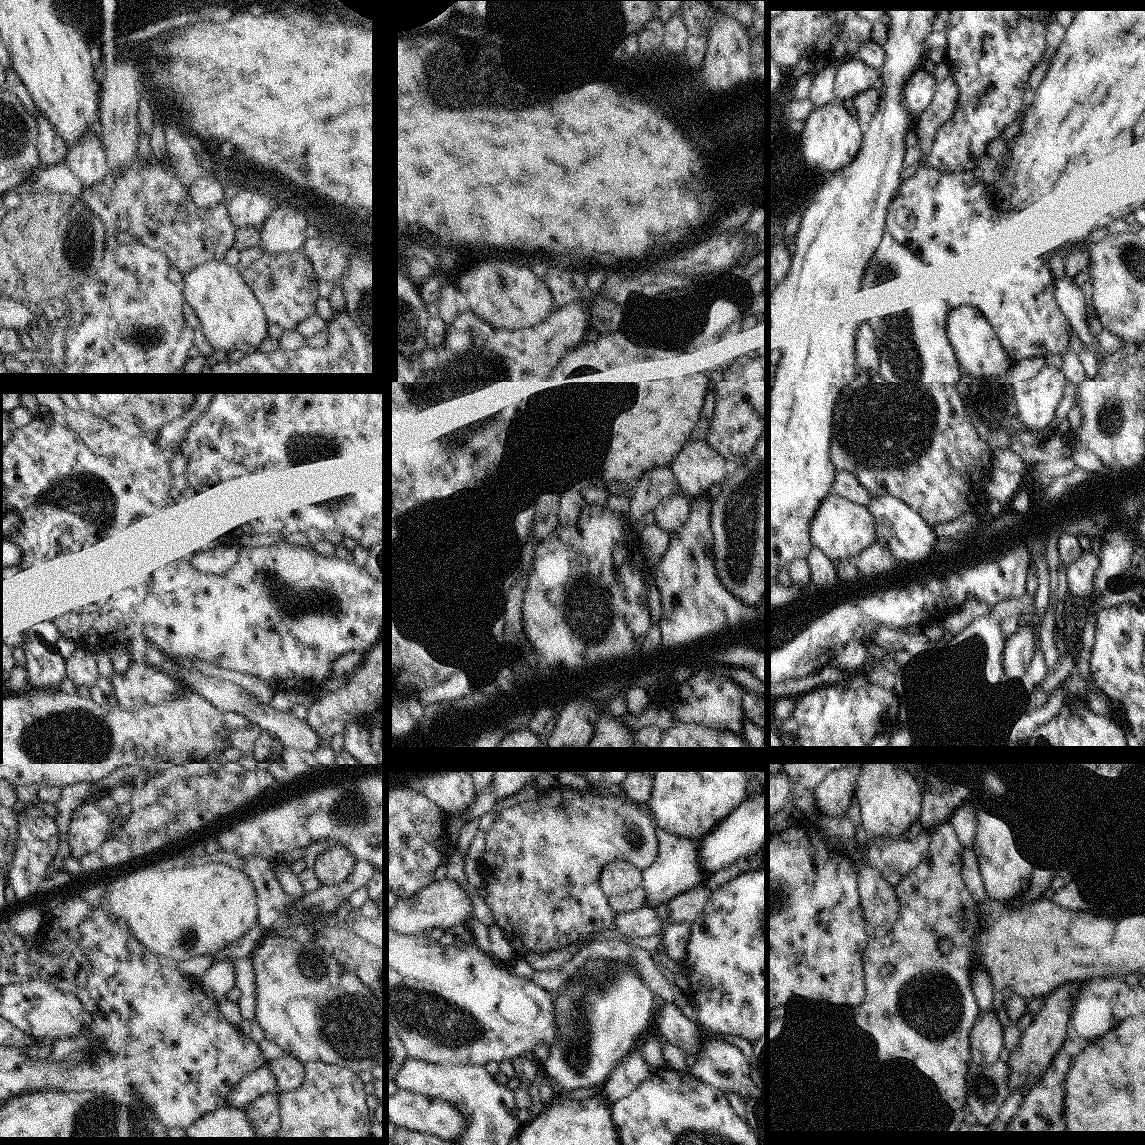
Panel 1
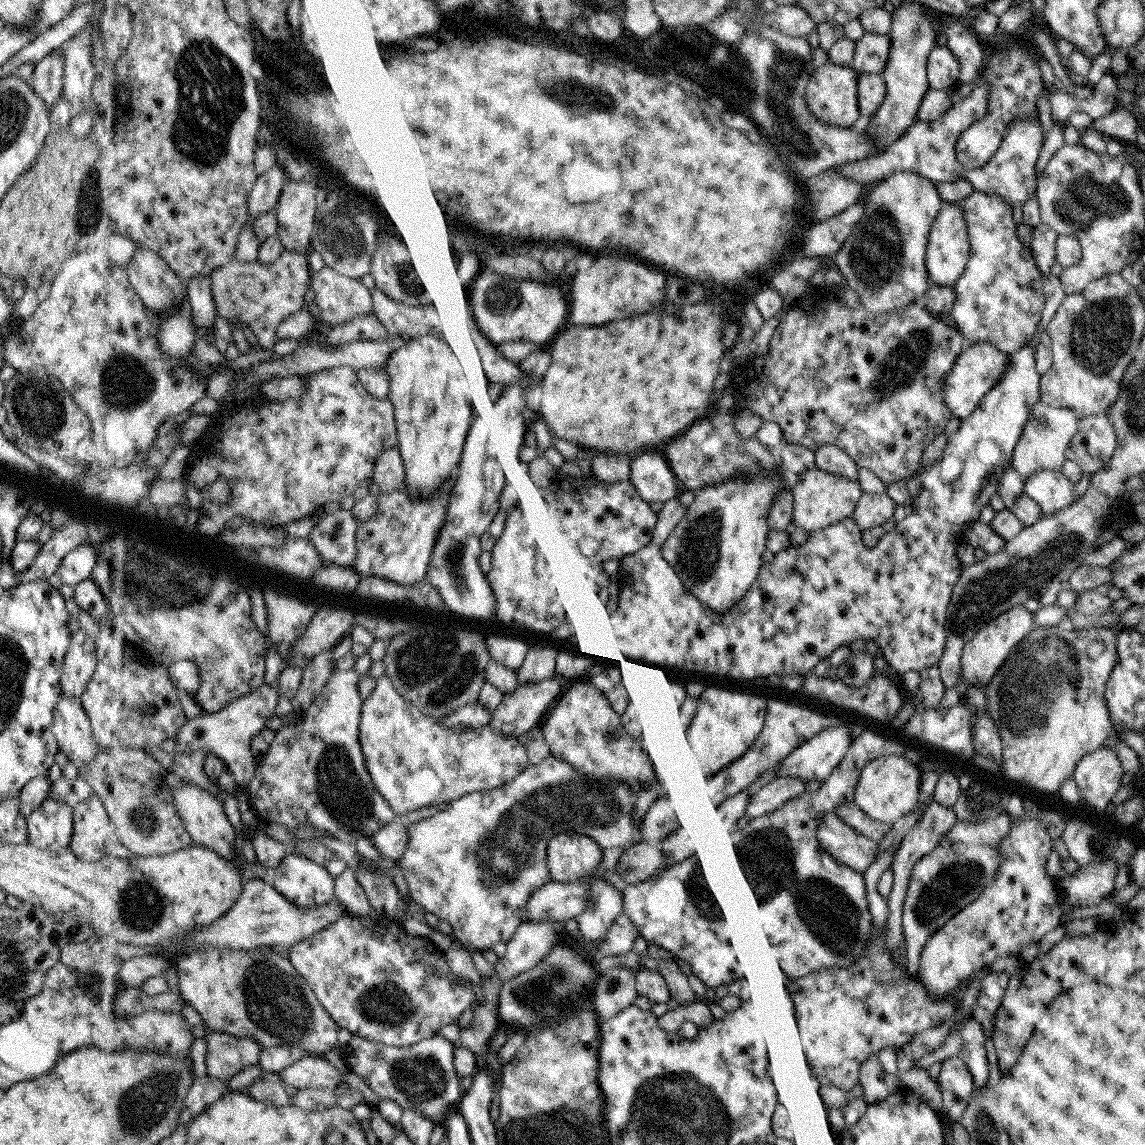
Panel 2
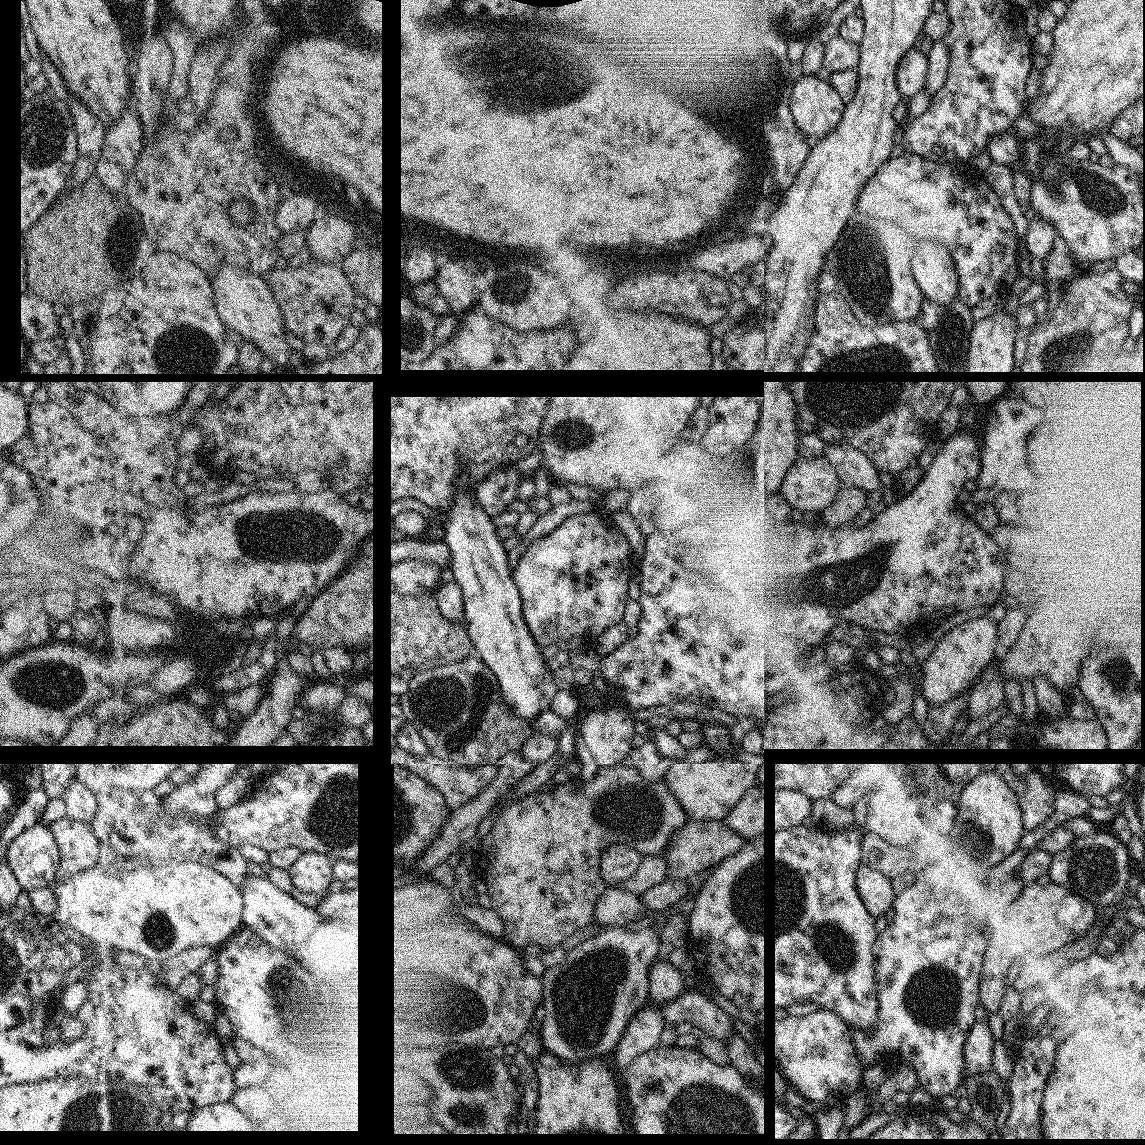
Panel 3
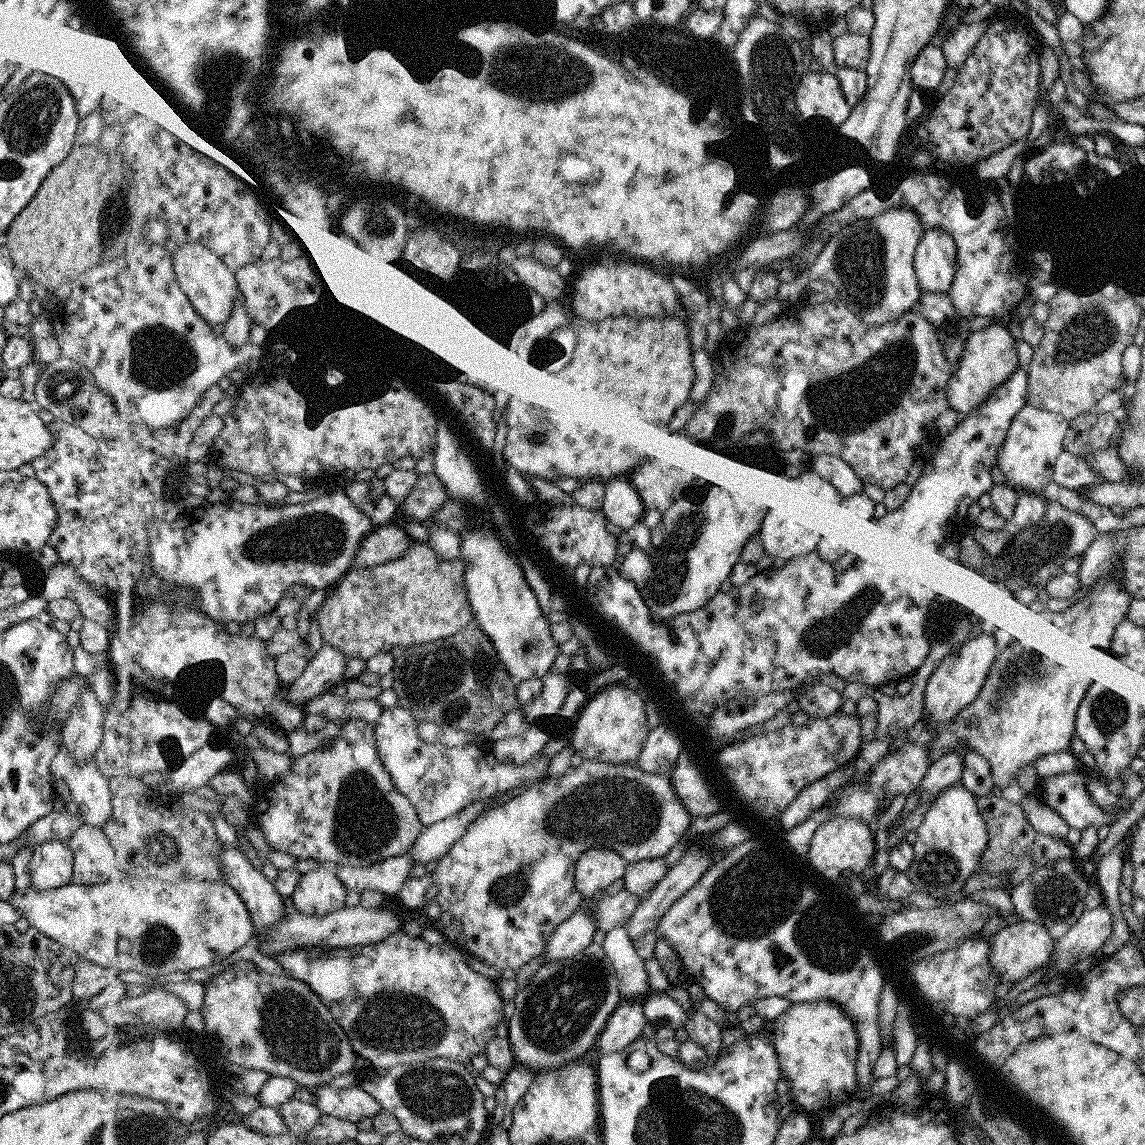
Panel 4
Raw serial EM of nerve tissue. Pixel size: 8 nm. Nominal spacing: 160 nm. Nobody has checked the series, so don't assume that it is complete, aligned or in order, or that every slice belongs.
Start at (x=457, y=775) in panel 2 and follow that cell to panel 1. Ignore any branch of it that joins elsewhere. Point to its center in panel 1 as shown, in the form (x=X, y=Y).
(x=454, y=790)

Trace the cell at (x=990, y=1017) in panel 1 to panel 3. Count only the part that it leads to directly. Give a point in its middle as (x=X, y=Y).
(x=978, y=1045)

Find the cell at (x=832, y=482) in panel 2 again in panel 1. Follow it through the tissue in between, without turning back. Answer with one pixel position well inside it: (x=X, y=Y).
(x=842, y=527)

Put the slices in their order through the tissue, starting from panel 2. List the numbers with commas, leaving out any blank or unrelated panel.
2, 4, 3, 1

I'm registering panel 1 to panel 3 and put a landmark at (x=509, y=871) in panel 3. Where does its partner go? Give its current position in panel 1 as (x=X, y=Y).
(x=499, y=881)

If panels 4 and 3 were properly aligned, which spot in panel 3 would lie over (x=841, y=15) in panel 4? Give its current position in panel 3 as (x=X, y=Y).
(x=827, y=11)

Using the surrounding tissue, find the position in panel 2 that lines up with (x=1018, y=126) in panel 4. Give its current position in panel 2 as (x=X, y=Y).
(x=1035, y=134)

